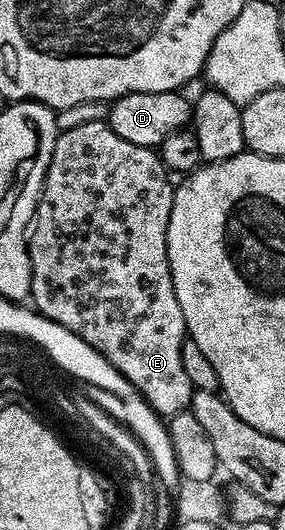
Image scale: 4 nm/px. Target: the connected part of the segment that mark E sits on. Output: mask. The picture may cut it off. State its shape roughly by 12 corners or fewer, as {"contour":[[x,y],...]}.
{"contour":[[107,122],[56,136],[31,306],[189,410],[174,194]]}

